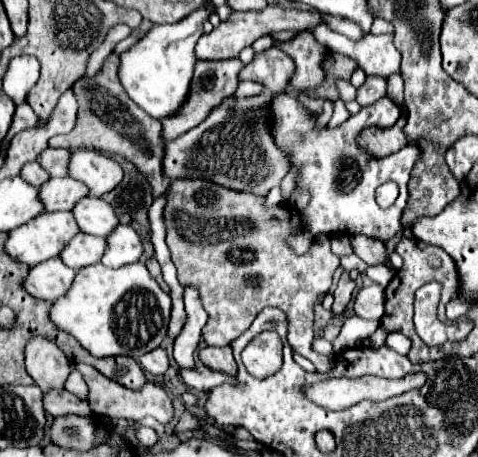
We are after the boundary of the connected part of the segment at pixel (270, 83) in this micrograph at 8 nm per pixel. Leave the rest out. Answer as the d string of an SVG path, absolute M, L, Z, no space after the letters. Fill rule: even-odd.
M272 47L256 53L254 59L240 71L238 81L254 81L278 93L286 89L286 75L290 75L290 59L286 59L282 51Z

